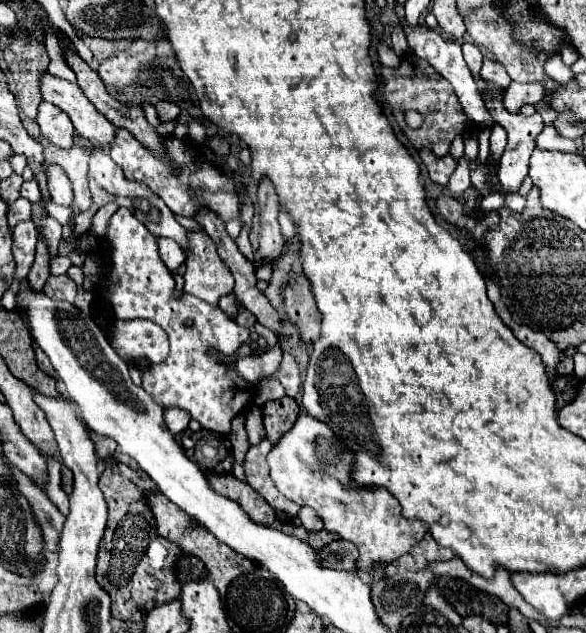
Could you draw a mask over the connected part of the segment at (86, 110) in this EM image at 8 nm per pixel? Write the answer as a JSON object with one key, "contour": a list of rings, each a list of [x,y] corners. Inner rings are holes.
{"contour":[[[47,72],[41,80],[41,94],[43,100],[51,102],[71,118],[79,136],[91,140],[97,146],[113,144],[117,128],[107,118],[101,118],[101,114],[97,114],[97,108],[89,102],[89,98],[83,94],[83,90],[79,90],[77,84],[55,78]]]}

